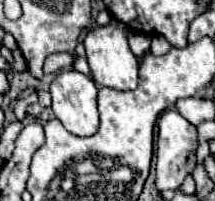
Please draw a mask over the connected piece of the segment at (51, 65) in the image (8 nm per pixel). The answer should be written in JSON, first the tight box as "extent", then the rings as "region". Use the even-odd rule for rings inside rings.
{"extent":[44,53,76,73],"region":[[[54,53],[50,57],[46,57],[44,61],[44,73],[56,73],[60,69],[66,69],[66,67],[72,67],[74,63],[74,57],[76,53]]]}

